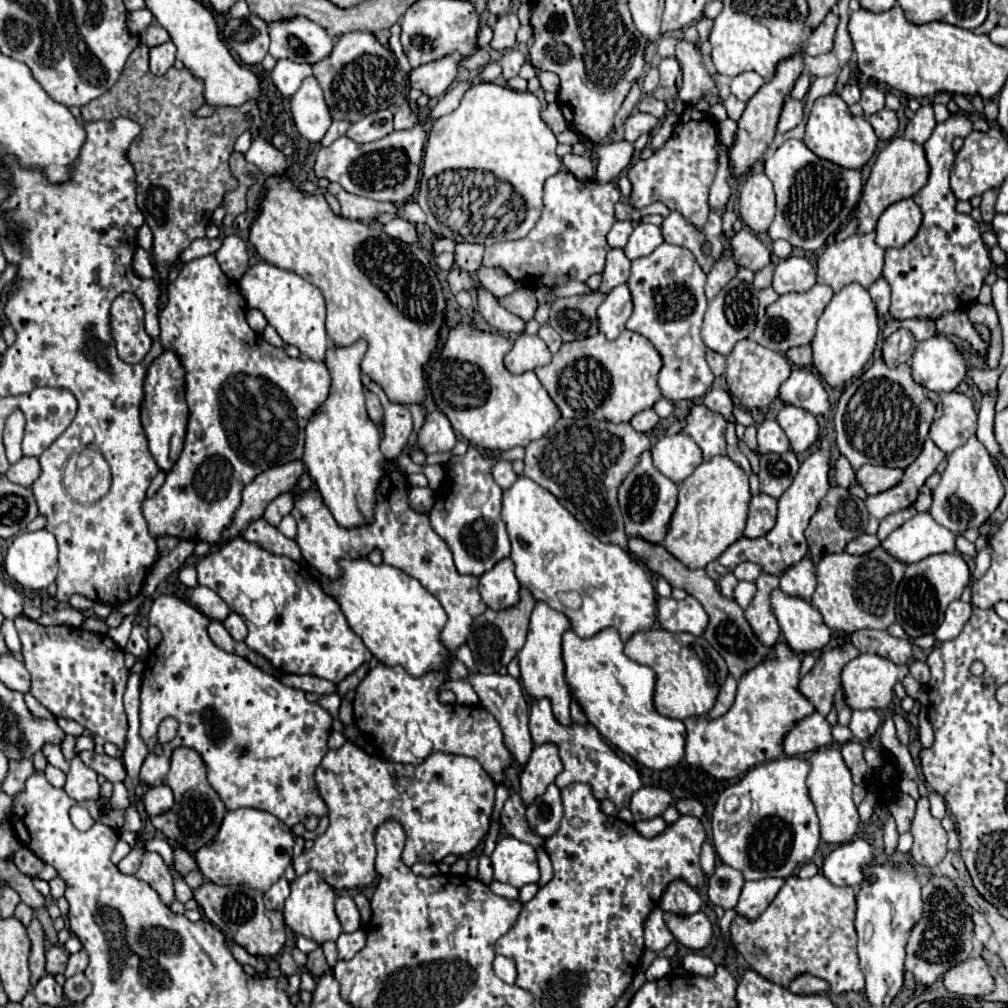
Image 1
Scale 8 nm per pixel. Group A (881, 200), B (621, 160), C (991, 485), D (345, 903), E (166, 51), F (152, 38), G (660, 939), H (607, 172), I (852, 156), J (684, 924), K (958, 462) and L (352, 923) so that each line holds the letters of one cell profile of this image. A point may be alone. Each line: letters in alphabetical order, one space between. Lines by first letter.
A
B H
C K
D L
E
F
G
I
J

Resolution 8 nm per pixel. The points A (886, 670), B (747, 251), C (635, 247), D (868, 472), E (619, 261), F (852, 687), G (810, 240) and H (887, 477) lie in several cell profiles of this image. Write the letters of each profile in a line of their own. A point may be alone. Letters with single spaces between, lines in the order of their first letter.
A F
B
C
D H
E
G

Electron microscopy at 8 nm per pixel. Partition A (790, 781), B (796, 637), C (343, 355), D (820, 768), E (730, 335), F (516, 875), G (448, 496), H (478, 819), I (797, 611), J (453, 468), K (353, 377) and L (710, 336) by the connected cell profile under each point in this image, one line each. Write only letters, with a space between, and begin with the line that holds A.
A
B I
C K
D
E L
F
G J
H

